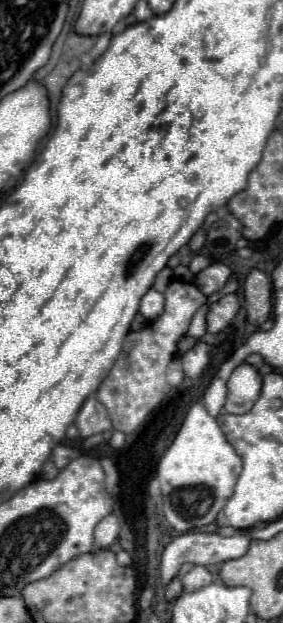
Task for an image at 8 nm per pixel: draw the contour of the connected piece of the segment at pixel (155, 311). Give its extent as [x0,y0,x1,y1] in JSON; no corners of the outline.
[139,290,163,320]

